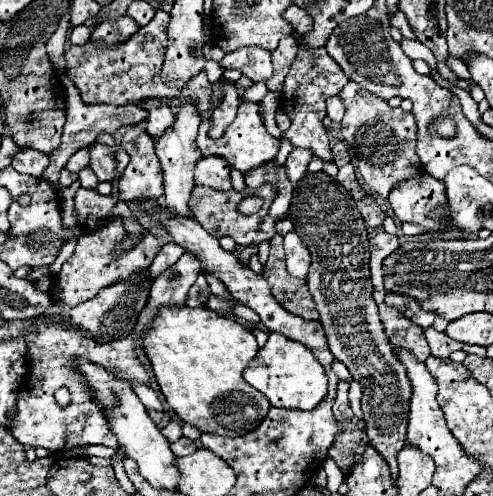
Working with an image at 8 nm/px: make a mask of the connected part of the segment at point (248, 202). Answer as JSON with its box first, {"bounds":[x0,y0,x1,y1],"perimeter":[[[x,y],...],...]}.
{"bounds":[238,196,258,216],"perimeter":[[[246,196],[246,198],[238,204],[238,208],[240,208],[240,212],[246,214],[246,216],[258,212],[258,196]]]}

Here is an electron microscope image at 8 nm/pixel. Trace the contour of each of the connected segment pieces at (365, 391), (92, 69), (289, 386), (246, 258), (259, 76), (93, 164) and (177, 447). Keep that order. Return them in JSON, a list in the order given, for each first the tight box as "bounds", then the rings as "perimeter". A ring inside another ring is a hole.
[{"bounds":[288,174,412,480],"perimeter":[[[306,174],[294,188],[294,198],[288,210],[296,234],[312,254],[308,290],[320,312],[328,348],[362,386],[362,412],[370,444],[388,462],[392,480],[398,478],[398,452],[406,446],[406,426],[412,386],[406,368],[396,358],[396,352],[378,318],[378,306],[372,298],[370,282],[370,252],[368,230],[352,200],[352,196],[328,174]]]},{"bounds":[66,10,212,110],"perimeter":[[[158,10],[152,22],[140,28],[140,32],[132,36],[132,40],[128,40],[124,46],[98,48],[92,42],[86,42],[82,46],[70,46],[70,50],[66,50],[66,74],[80,90],[82,100],[86,104],[128,104],[146,98],[190,96],[190,100],[194,100],[198,110],[208,110],[212,104],[212,84],[208,82],[204,70],[188,82],[188,88],[184,92],[170,90],[160,80],[168,20],[170,16],[164,10]]]},{"bounds":[242,332,328,410],"perimeter":[[[276,332],[268,336],[266,346],[258,350],[242,376],[250,386],[262,392],[272,406],[290,410],[314,410],[326,396],[328,388],[324,368],[320,368],[312,352],[308,352],[308,348],[304,348],[302,344],[296,344],[294,340],[288,340],[286,336],[280,336]]]},{"bounds":[234,244,258,266],"perimeter":[[[250,244],[250,246],[236,246],[236,248],[234,248],[234,256],[236,256],[244,266],[248,266],[252,254],[256,254],[256,252],[258,252],[258,246],[256,246],[256,244]]]},{"bounds":[220,46,272,82],"perimeter":[[[248,46],[240,48],[236,52],[226,54],[220,60],[220,66],[224,70],[236,68],[240,70],[246,78],[258,82],[258,80],[268,80],[272,76],[272,62],[270,62],[270,52],[258,46]]]},{"bounds":[90,144,116,182],"perimeter":[[[92,144],[90,146],[90,168],[98,176],[100,182],[112,182],[116,178],[116,160],[114,150],[106,144]]]},{"bounds":[170,438,196,456],"perimeter":[[[180,438],[180,440],[176,440],[176,442],[172,442],[170,444],[170,450],[176,454],[176,456],[186,456],[186,454],[192,454],[194,450],[196,450],[196,446],[194,446],[194,442],[190,440],[190,438]]]}]

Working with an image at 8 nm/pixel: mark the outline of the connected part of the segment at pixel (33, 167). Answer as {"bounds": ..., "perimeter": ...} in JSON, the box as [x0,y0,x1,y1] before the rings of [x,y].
{"bounds":[12,148,48,178],"perimeter":[[[22,148],[22,152],[18,152],[14,156],[12,166],[22,174],[30,174],[30,176],[40,178],[48,166],[48,156],[42,152],[36,152],[32,148]]]}

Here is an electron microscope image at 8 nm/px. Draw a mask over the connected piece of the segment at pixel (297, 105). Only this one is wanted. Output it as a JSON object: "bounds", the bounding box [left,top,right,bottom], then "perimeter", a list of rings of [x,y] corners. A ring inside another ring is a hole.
{"bounds":[282,48,348,162],"perimeter":[[[300,48],[296,60],[292,62],[292,68],[284,80],[284,92],[282,92],[282,106],[284,112],[290,116],[292,126],[284,132],[284,138],[288,138],[294,146],[310,150],[314,156],[318,156],[324,162],[332,162],[330,152],[330,140],[322,126],[322,120],[326,116],[326,98],[336,96],[344,84],[348,82],[348,76],[342,72],[342,68],[328,56],[326,48]]]}

